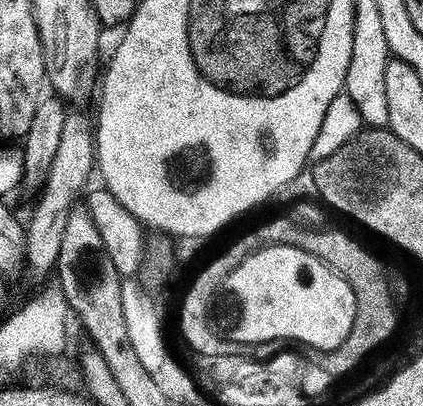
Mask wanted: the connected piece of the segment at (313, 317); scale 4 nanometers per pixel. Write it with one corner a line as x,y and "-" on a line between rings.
265,247
244,259
225,280
233,283
233,291
241,295
241,307
245,307
241,327
237,327
237,339
245,339
250,345
269,343
272,339
294,339
297,343
318,347
321,353
331,353
345,340
347,333
351,333
357,312
353,286
346,276
337,274
326,263
311,257
311,253
303,249

